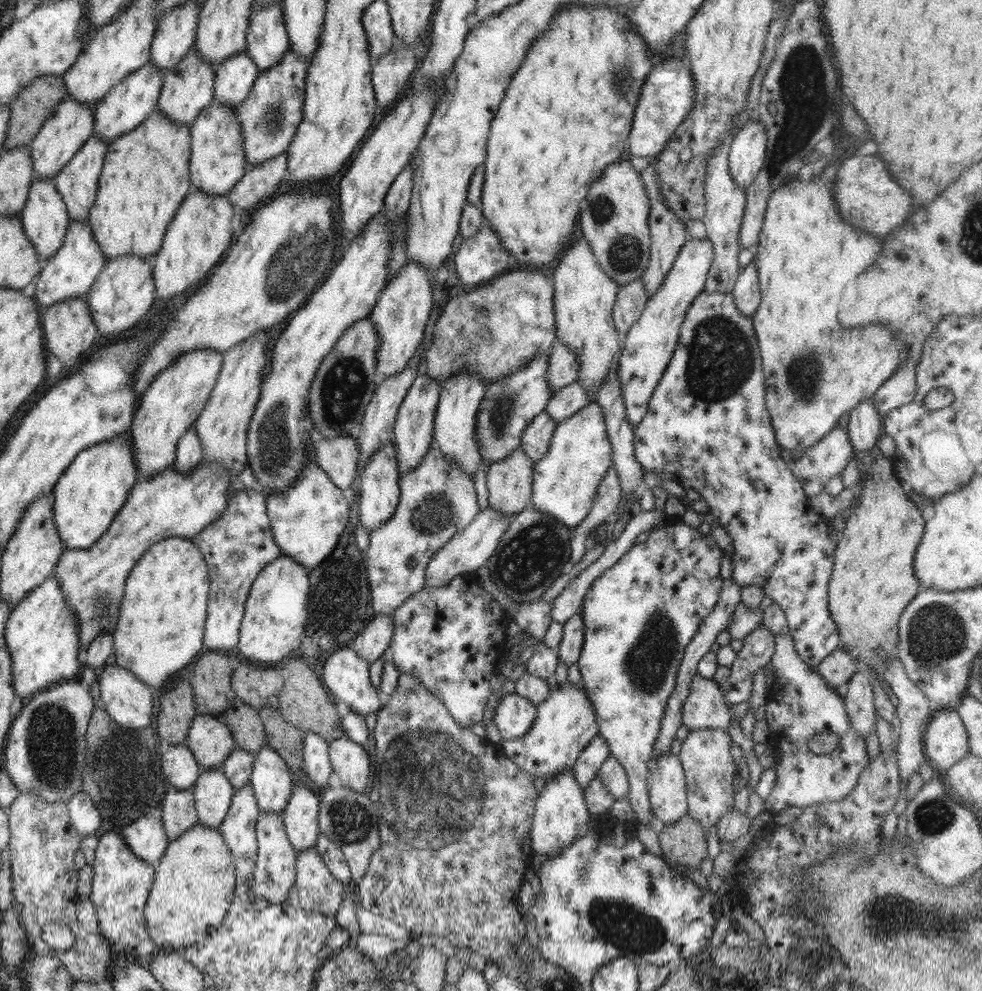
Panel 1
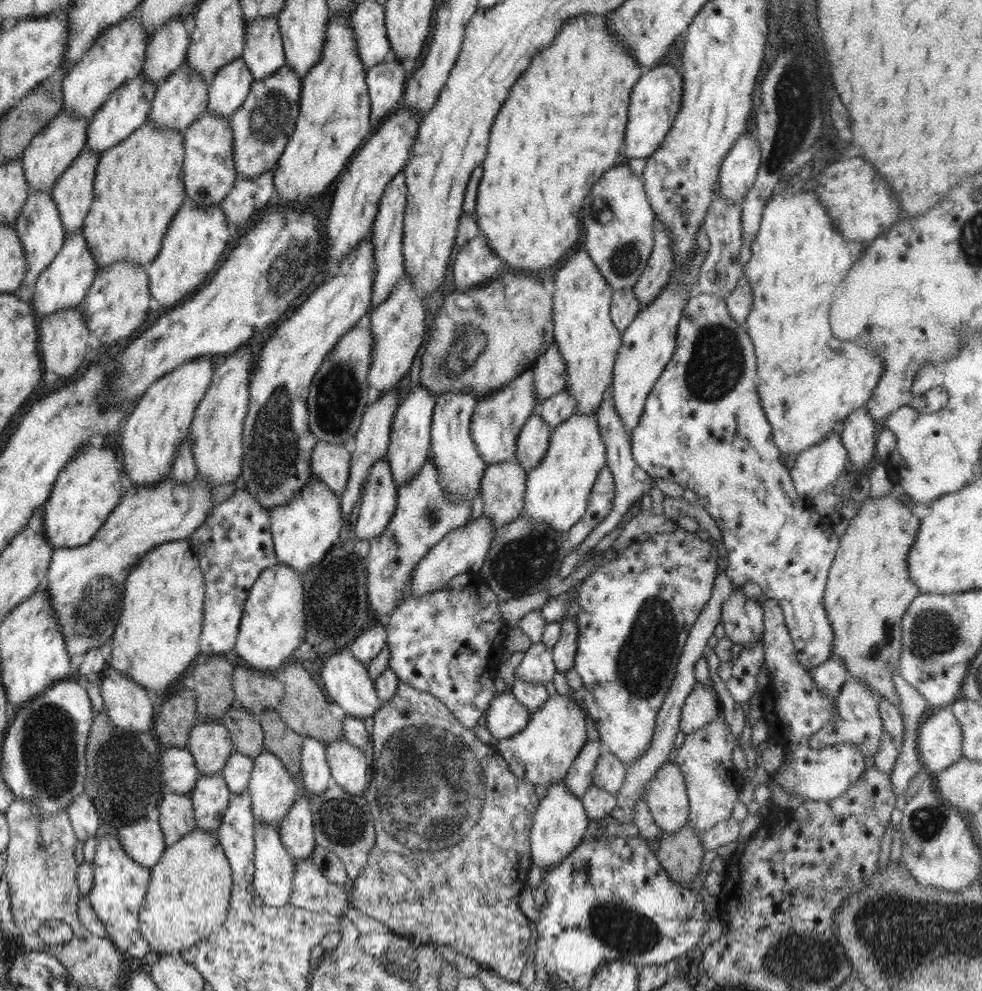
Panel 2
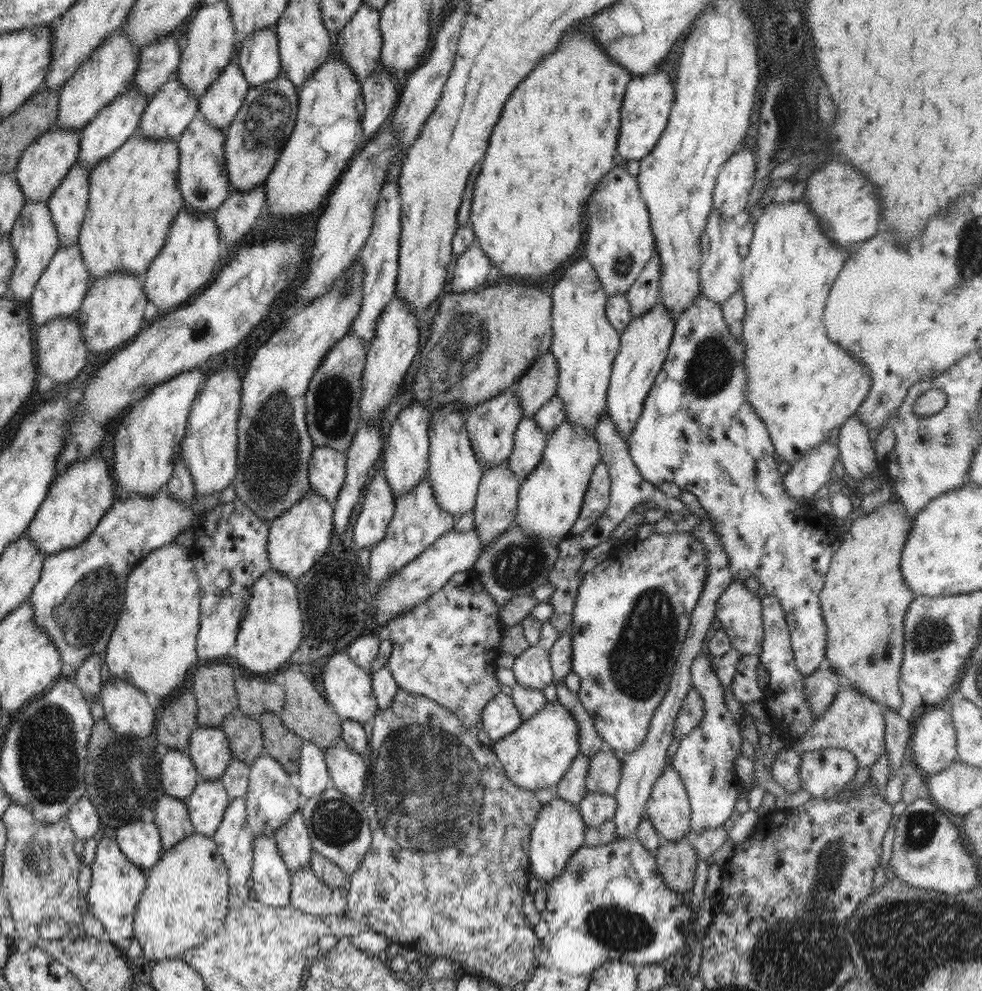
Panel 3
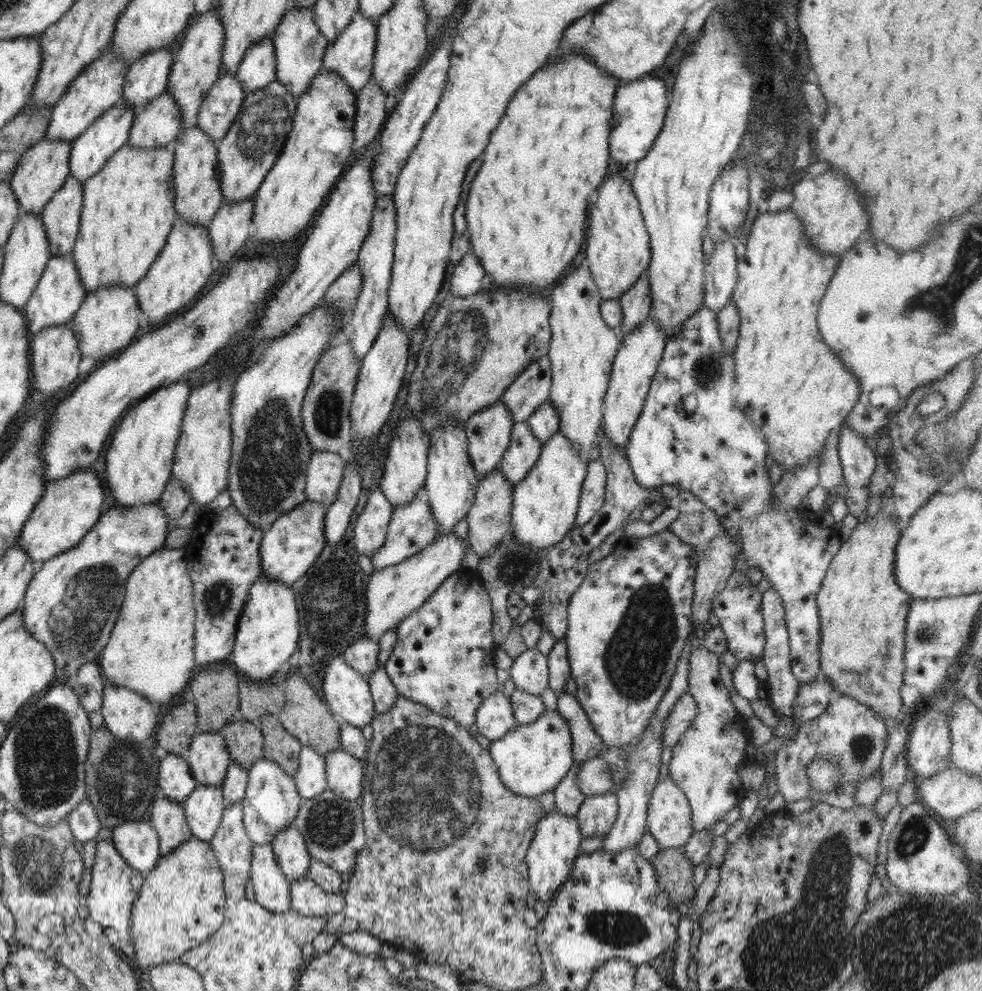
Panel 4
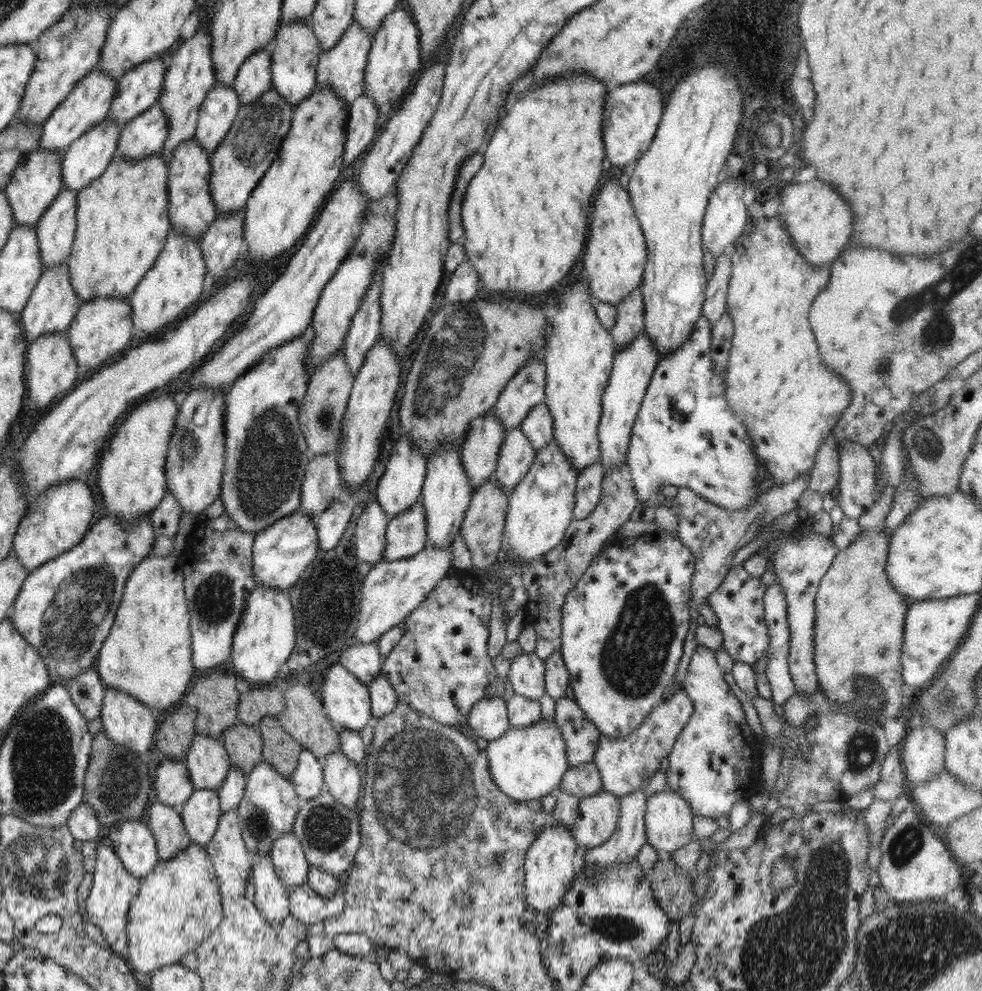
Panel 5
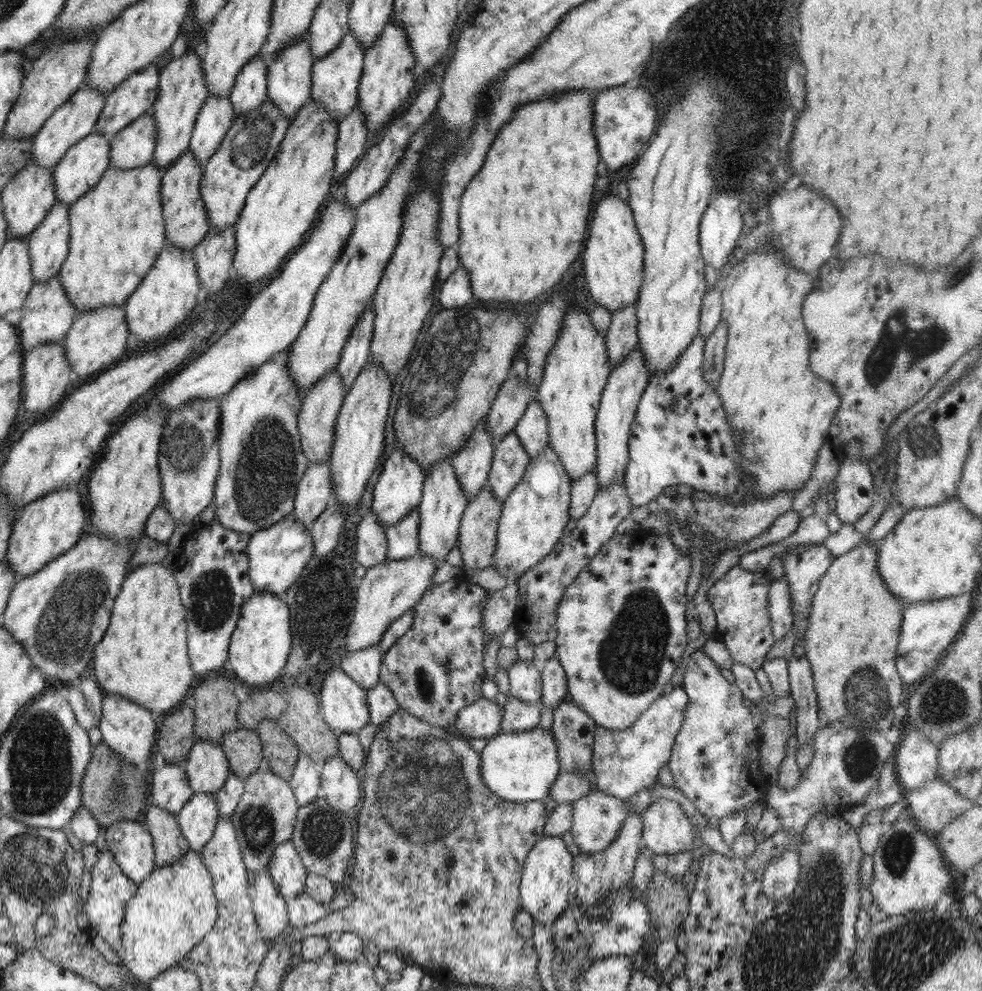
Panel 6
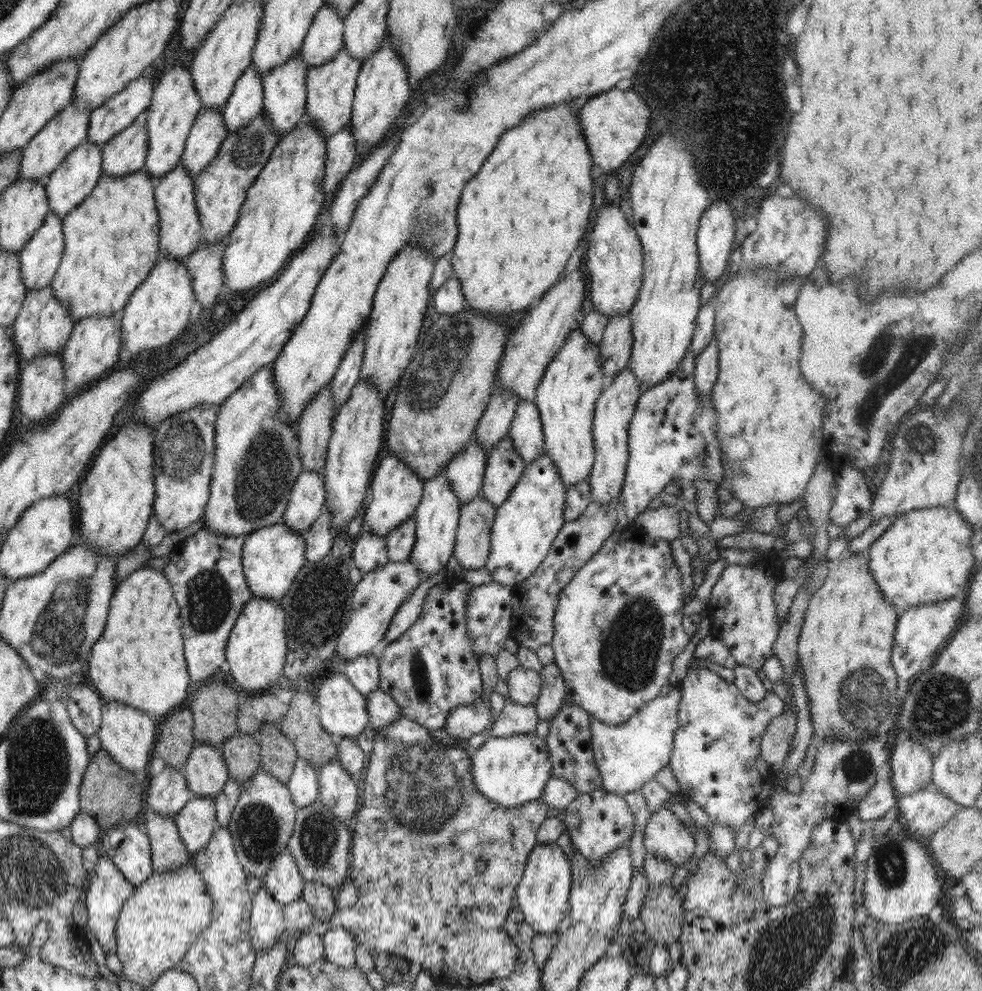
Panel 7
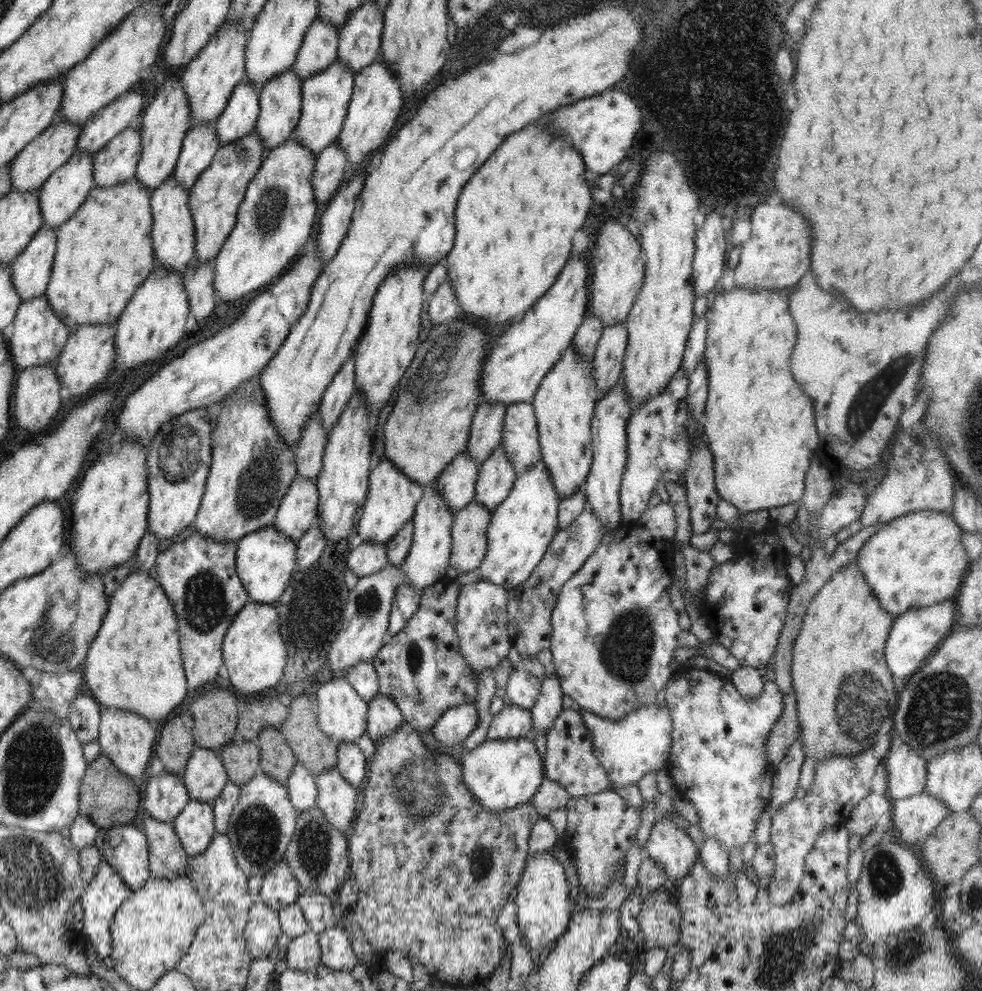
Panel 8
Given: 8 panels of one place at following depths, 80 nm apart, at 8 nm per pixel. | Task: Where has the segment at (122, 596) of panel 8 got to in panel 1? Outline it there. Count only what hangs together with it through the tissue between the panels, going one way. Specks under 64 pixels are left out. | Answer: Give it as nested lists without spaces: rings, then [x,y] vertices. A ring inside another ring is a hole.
[[[172,536],[150,546],[126,579],[119,619],[113,632],[114,652],[111,661],[134,673],[148,687],[164,690],[164,682],[170,680],[170,676],[205,651],[203,634],[209,590],[207,562],[190,538]]]

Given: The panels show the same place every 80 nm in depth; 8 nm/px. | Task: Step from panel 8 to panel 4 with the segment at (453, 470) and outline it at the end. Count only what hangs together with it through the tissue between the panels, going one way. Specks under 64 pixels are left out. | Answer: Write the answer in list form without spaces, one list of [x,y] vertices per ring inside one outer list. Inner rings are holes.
[[[501,400],[483,408],[465,421],[464,432],[468,440],[468,454],[479,481],[499,466],[502,455],[510,446],[513,424],[511,412]]]

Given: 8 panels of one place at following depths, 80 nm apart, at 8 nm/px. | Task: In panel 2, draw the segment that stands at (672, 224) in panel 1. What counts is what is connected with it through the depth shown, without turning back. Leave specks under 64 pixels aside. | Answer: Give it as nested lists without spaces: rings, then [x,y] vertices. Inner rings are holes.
[[[659,218],[654,219],[652,226],[654,244],[648,266],[631,288],[640,301],[640,309],[646,309],[667,288],[673,270],[672,233]]]

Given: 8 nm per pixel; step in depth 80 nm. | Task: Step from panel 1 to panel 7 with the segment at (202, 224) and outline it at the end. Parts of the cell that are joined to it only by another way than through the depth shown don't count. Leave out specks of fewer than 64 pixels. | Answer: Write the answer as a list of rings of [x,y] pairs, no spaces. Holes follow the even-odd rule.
[[[160,256],[144,282],[130,295],[126,307],[119,314],[121,343],[126,362],[138,358],[141,350],[153,350],[174,342],[188,324],[190,310],[196,304],[192,279],[184,260]]]

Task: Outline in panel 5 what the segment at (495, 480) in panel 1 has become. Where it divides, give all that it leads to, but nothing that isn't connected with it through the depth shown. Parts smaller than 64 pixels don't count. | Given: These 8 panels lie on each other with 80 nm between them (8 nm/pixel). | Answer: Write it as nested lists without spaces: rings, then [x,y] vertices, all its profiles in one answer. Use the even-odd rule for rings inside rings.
[[[493,479],[481,484],[472,493],[472,498],[461,522],[461,533],[464,542],[472,556],[471,561],[476,570],[482,571],[491,568],[498,562],[496,555],[500,552],[501,538],[503,535],[506,513],[508,510],[508,497],[497,482]]]

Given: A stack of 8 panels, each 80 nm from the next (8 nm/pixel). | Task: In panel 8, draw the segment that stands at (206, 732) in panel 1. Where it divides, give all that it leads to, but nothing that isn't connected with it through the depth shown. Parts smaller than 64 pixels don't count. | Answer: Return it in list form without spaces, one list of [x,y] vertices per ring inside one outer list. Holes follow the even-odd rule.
[[[199,747],[191,752],[181,776],[190,799],[198,802],[216,800],[228,782],[228,773],[218,752]]]

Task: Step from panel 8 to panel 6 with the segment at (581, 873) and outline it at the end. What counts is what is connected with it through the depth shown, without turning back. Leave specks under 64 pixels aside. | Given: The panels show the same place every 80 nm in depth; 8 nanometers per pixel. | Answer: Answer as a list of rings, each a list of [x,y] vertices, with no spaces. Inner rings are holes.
[[[596,788],[586,796],[572,802],[572,838],[582,853],[600,852],[604,850],[619,835],[620,829],[626,820],[627,804],[614,795],[598,791]]]

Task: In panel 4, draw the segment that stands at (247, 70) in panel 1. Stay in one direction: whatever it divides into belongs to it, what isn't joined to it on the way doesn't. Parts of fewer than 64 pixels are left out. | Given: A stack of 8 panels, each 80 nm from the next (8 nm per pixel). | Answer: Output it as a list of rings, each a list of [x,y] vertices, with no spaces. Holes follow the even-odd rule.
[[[222,70],[199,108],[197,125],[200,130],[218,143],[237,118],[244,99],[241,82]]]

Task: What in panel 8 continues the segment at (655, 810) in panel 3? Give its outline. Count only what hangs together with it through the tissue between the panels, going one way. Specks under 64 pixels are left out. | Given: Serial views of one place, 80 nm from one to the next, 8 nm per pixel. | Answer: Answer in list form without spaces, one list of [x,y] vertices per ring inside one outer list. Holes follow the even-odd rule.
[[[657,815],[644,852],[645,857],[649,857],[665,870],[668,880],[677,880],[677,884],[680,884],[699,860],[698,845],[692,841],[682,824],[674,823],[667,815]]]

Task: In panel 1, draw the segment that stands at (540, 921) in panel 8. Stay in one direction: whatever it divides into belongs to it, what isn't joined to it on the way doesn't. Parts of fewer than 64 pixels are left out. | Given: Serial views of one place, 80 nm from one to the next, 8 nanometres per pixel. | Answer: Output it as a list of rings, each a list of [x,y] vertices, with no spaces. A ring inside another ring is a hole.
[[[573,770],[557,772],[549,778],[542,792],[536,799],[535,811],[531,826],[531,847],[535,854],[542,854],[542,858],[551,858],[562,853],[562,849],[570,846],[575,838],[586,831],[591,814],[584,800],[584,789],[576,783]]]

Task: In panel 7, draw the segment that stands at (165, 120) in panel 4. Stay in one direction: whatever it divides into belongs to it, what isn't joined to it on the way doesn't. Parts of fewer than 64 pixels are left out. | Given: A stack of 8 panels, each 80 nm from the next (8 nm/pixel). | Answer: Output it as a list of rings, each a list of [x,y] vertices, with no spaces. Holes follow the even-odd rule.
[[[132,123],[104,144],[102,176],[122,177],[136,173],[144,167],[146,155],[146,127]]]

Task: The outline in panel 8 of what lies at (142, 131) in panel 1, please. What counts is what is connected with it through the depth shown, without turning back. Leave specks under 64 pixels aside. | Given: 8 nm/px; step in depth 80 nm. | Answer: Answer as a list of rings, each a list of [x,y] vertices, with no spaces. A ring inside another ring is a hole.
[[[136,176],[120,185],[93,187],[82,206],[56,229],[56,254],[44,296],[72,332],[84,324],[114,324],[134,291],[155,269],[150,196],[151,190],[146,189]]]

